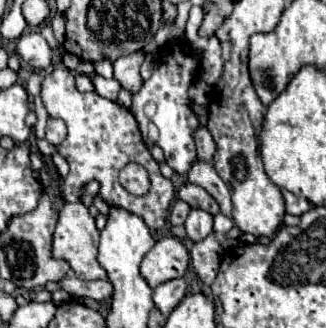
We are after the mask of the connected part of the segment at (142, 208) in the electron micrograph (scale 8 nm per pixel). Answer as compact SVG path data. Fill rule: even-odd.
M63 66L53 68L53 72L45 76L41 98L49 118L61 118L67 124L67 138L57 146L57 152L69 162L69 174L65 176L61 190L63 198L67 202L77 202L79 188L83 188L91 180L97 180L99 196L103 202L113 208L125 208L127 212L141 216L151 230L163 228L169 216L171 200L175 198L175 190L171 180L167 180L159 172L159 164L151 158L151 152L141 138L135 116L119 102L107 100L97 92L79 92L75 88L75 74ZM129 162L137 162L149 172L149 196L133 196L123 186L119 186L119 170L125 168Z

